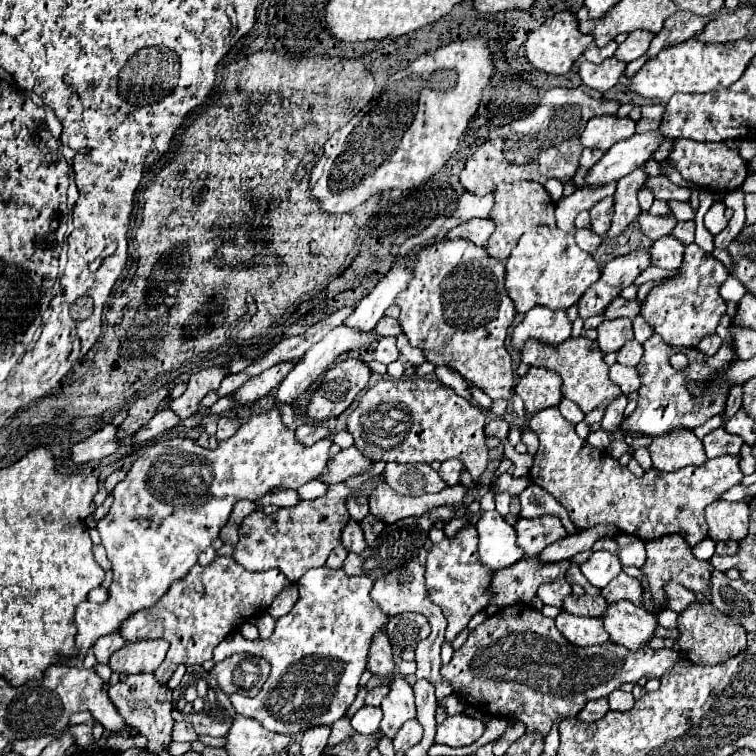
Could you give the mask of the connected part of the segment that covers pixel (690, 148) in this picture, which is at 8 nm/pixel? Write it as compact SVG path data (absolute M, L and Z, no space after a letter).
M676 139L674 151L668 159L672 159L674 167L686 181L694 181L700 189L706 189L716 195L728 195L736 191L748 175L746 161L736 151L728 149L724 143L698 143L690 139Z

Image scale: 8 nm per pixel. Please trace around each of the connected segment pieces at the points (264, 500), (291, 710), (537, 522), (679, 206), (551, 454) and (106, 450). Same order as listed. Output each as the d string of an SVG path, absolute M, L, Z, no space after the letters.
M272 489L272 493L266 493L264 497L260 497L260 501L254 501L256 507L266 507L266 505L278 505L278 507L290 507L294 503L298 503L298 491L296 489Z
M322 565L304 573L298 589L300 597L294 609L276 621L270 639L246 641L240 633L232 633L214 649L216 663L234 653L254 653L268 659L272 671L260 693L254 699L240 695L230 699L236 713L258 719L270 731L290 735L314 725L332 725L348 711L358 693L358 679L366 671L368 647L390 619L372 601L372 579L364 575L350 577L344 569Z
M540 515L540 517L533 519L520 518L514 527L516 527L516 533L518 533L518 545L524 549L525 556L537 555L546 545L550 545L550 543L568 535L562 521L556 515Z
M669 201L668 205L678 221L689 221L695 219L696 211L692 209L689 202Z
M558 407L542 409L530 419L528 427L540 439L528 475L532 483L546 489L562 507L566 507L570 521L580 531L598 523L608 523L642 541L678 533L686 537L690 547L694 547L708 531L704 521L706 505L718 501L724 491L738 485L744 477L738 467L740 457L732 455L708 459L700 467L684 467L672 473L650 469L642 477L636 477L628 467L620 465L604 451L594 449L586 439L580 439L574 431L574 423L566 421Z
M106 425L100 431L96 431L94 435L90 435L88 439L72 445L70 459L72 459L72 463L88 463L88 461L102 459L102 457L114 453L120 445L122 445L122 441L116 441L116 427Z

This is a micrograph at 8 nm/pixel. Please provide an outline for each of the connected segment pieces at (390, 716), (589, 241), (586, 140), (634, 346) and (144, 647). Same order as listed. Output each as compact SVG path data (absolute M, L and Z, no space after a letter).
M396 679L390 685L390 693L382 699L380 705L384 717L380 721L380 729L384 729L386 737L396 737L396 731L410 719L416 717L414 693L412 687L404 679Z
M584 228L576 230L575 241L582 250L593 254L600 245L602 238L594 233L591 228Z
M616 115L592 117L586 125L586 129L582 131L580 141L584 147L608 151L614 143L632 137L634 127L636 127L636 123L630 117L626 117L626 119L620 119Z
M632 339L618 351L618 363L628 365L628 367L636 367L640 357L642 357L642 353L644 353L642 345L636 339Z
M156 639L156 641L136 641L126 643L122 649L112 653L108 667L112 673L154 673L160 663L164 661L168 651L168 641Z

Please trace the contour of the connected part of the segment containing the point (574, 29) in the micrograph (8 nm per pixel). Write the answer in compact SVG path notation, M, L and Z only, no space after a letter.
M564 11L564 13L556 13L550 21L546 21L538 31L530 33L528 41L526 41L526 57L528 61L544 71L544 73L552 73L552 75L564 75L570 71L570 67L574 65L574 61L588 49L588 45L594 41L592 35L584 35L578 29L578 21L572 13Z

